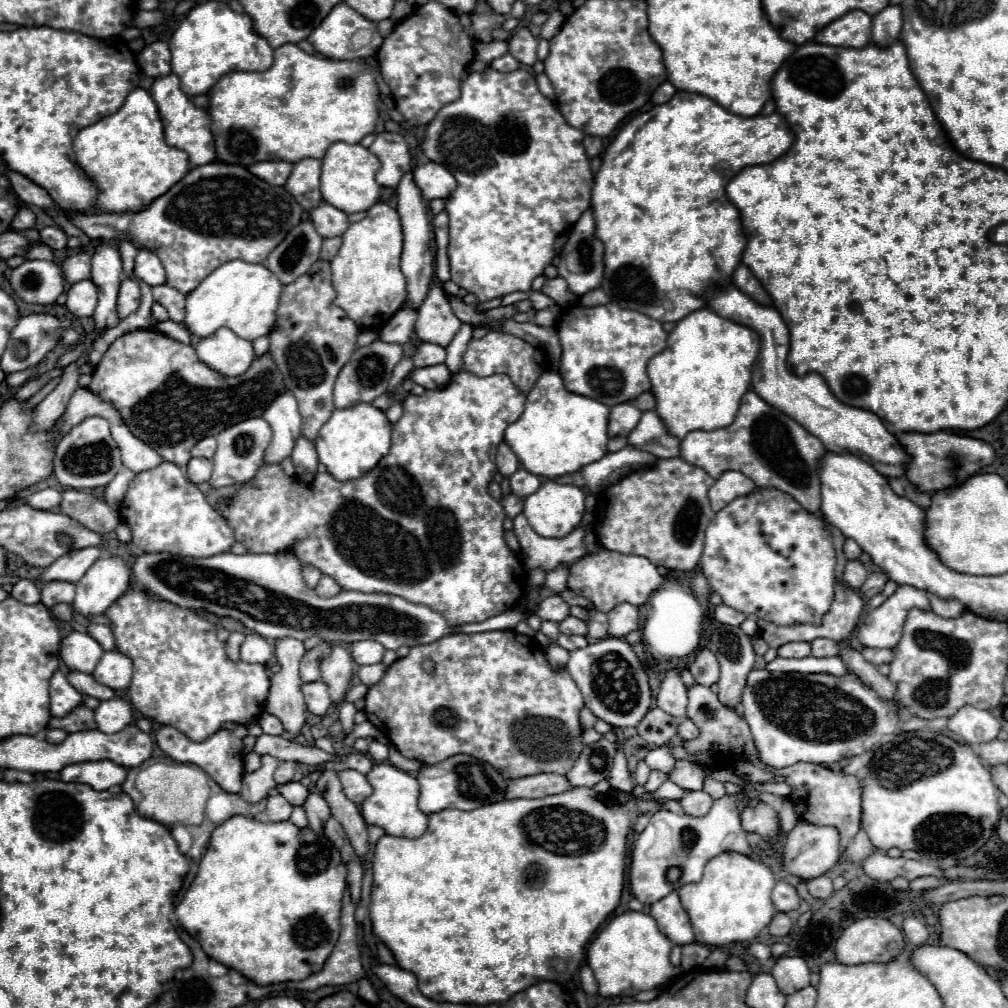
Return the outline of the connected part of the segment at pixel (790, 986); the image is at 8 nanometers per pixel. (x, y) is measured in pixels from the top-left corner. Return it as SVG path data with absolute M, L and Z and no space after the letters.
M782 956L772 966L770 974L776 978L778 988L784 994L798 992L800 988L806 988L810 984L810 970L806 966L806 960L800 956Z

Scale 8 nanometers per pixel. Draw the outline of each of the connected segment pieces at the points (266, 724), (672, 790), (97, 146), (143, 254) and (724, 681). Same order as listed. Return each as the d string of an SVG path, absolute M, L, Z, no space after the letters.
M262 712L262 714L258 716L258 722L260 722L260 726L262 726L264 734L272 734L272 736L282 734L282 722L280 722L276 716Z
M664 782L656 792L654 792L658 798L674 798L674 800L680 800L684 794L686 794L686 790L682 790L680 786L676 786L674 782Z
M144 88L132 90L128 94L124 106L118 112L98 120L92 126L82 128L74 138L74 152L76 152L78 166L84 172L88 172L92 176L92 180L98 184L98 188L100 188L98 208L104 212L130 212L130 210L138 212L138 210L146 208L154 198L168 192L168 188L172 188L172 184L182 180L184 174L188 172L188 154L166 144L158 108L156 108L152 96Z
M140 248L134 258L134 278L144 280L148 286L158 286L166 282L164 266L158 256L146 248Z
M718 626L710 638L710 650L720 662L720 680L718 680L718 700L736 708L746 686L746 676L754 668L754 648L750 636L746 636L736 626Z

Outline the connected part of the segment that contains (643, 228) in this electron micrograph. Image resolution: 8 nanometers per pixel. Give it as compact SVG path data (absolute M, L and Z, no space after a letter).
M676 92L668 102L654 106L648 112L642 112L638 116L634 116L632 120L628 120L618 134L614 136L614 140L610 142L610 146L606 148L604 156L602 156L602 168L594 178L594 188L592 188L592 212L594 212L594 220L596 220L596 236L604 242L606 252L604 252L604 282L602 282L602 290L612 298L612 302L616 302L622 308L630 308L636 312L642 312L654 320L660 322L678 322L684 316L688 316L688 312L694 312L696 308L704 308L704 300L702 294L706 292L706 288L710 284L718 284L718 286L728 286L734 268L738 266L740 258L742 258L742 250L746 246L746 236L742 230L742 220L740 220L740 212L732 206L732 202L726 196L726 184L746 166L754 166L754 164L768 164L774 162L776 158L780 158L784 152L788 152L788 148L792 146L792 130L788 128L788 124L784 124L784 118L774 112L770 116L752 116L752 118L744 118L744 116L736 116L728 110L724 110L722 106L718 106L714 100L710 100L708 96L702 94L694 94L694 92Z

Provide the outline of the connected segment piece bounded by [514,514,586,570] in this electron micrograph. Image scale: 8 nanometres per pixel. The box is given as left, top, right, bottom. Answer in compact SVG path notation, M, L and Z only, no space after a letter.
M518 514L514 518L514 534L518 536L518 542L526 554L526 568L544 568L544 570L552 570L558 564L574 564L576 560L580 560L586 554L584 548L584 528L576 528L574 532L570 532L564 538L542 538L538 536L528 520L524 518L524 514Z

